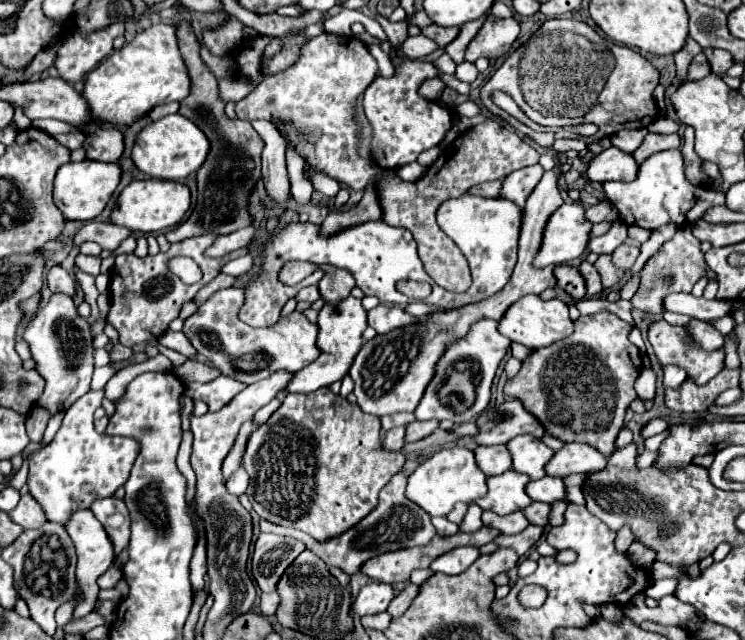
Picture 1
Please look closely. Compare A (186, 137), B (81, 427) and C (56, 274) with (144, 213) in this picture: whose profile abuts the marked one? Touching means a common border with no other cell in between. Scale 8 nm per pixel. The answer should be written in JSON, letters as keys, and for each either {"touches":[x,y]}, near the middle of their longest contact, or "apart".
{"A":{"touches":[163,179]},"B":"apart","C":"apart"}

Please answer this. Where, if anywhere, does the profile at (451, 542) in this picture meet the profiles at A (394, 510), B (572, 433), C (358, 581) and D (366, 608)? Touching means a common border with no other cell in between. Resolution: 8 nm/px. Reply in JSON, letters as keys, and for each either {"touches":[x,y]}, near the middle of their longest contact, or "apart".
{"A":{"touches":[396,550]},"B":"apart","C":{"touches":[367,576]},"D":{"touches":[383,582]}}

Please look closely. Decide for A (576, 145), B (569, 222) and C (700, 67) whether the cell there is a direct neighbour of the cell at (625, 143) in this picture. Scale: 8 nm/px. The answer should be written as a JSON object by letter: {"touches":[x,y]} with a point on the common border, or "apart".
{"A":"apart","B":"apart","C":"apart"}

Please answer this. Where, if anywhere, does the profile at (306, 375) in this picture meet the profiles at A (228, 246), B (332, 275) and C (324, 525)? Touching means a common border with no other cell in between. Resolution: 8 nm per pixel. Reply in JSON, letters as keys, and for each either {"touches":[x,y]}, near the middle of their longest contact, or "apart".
{"A":"apart","B":{"touches":[339,301]},"C":{"touches":[306,393]}}

